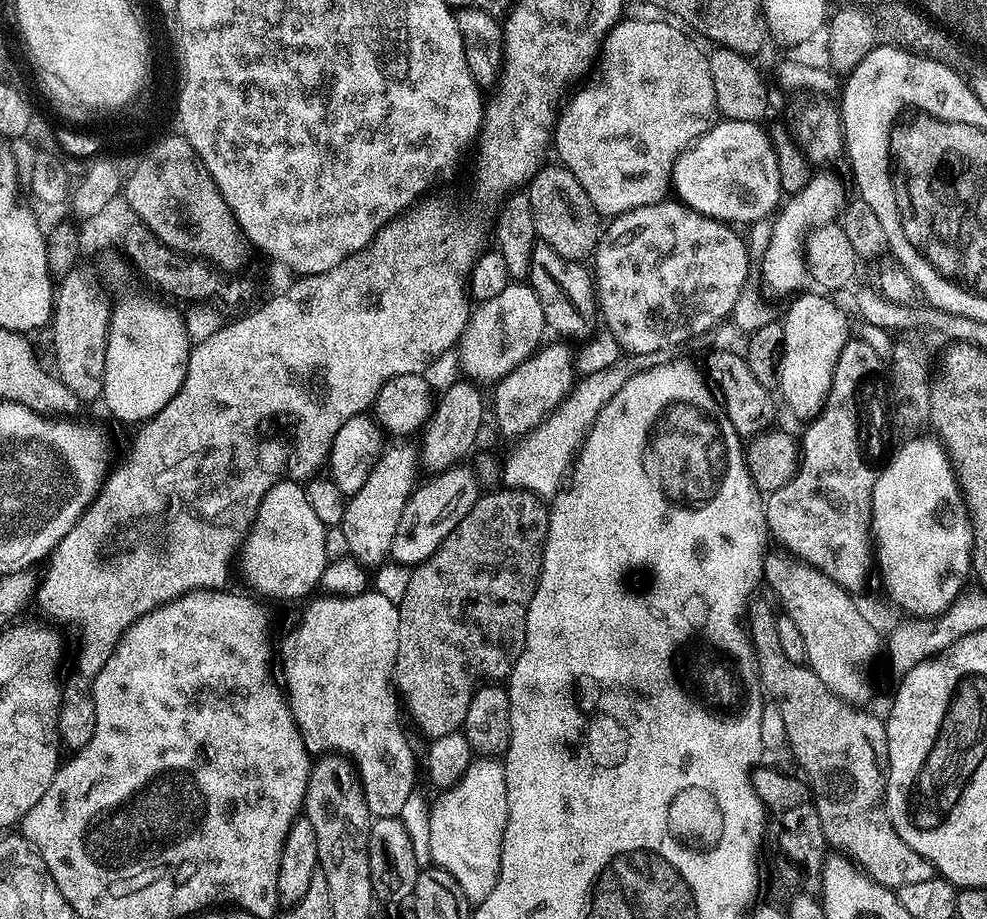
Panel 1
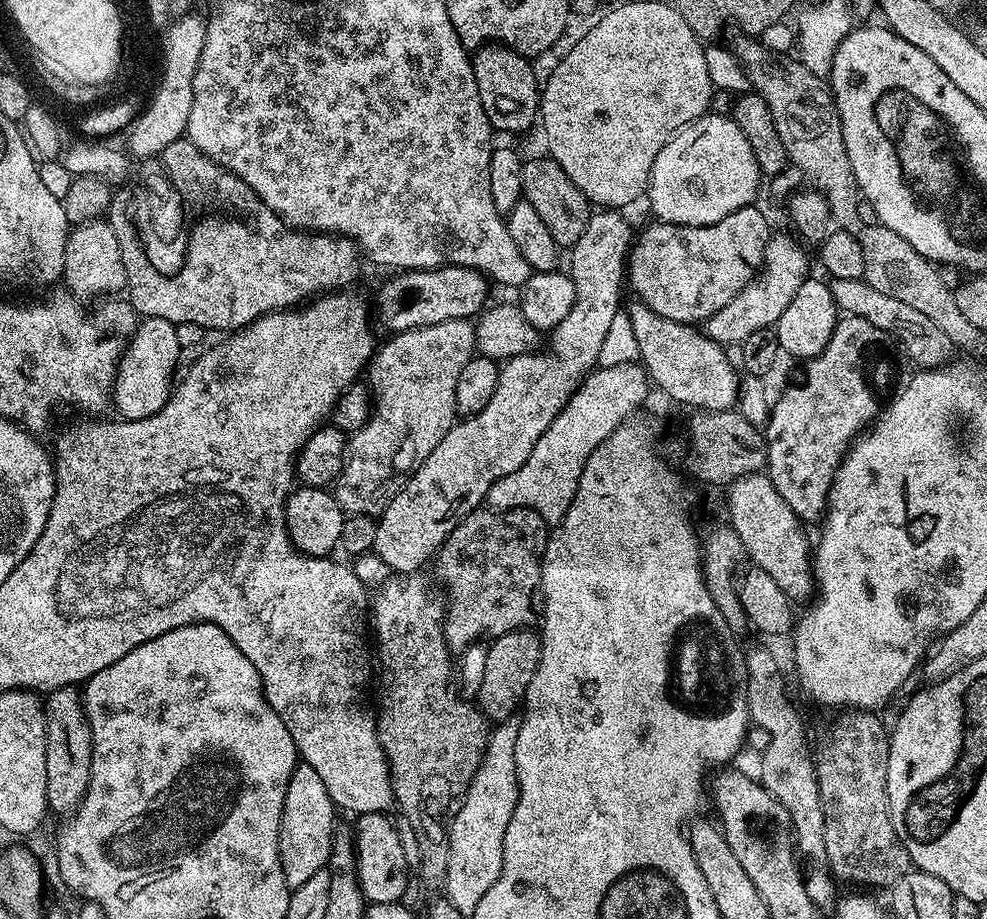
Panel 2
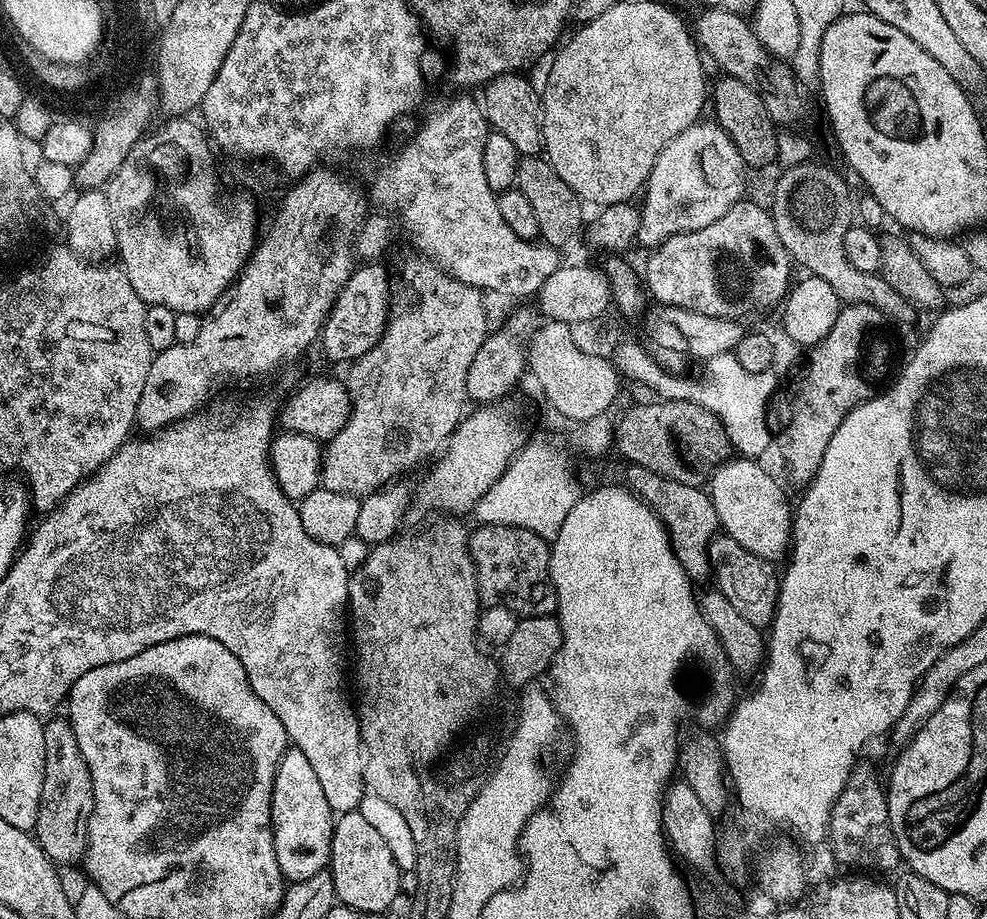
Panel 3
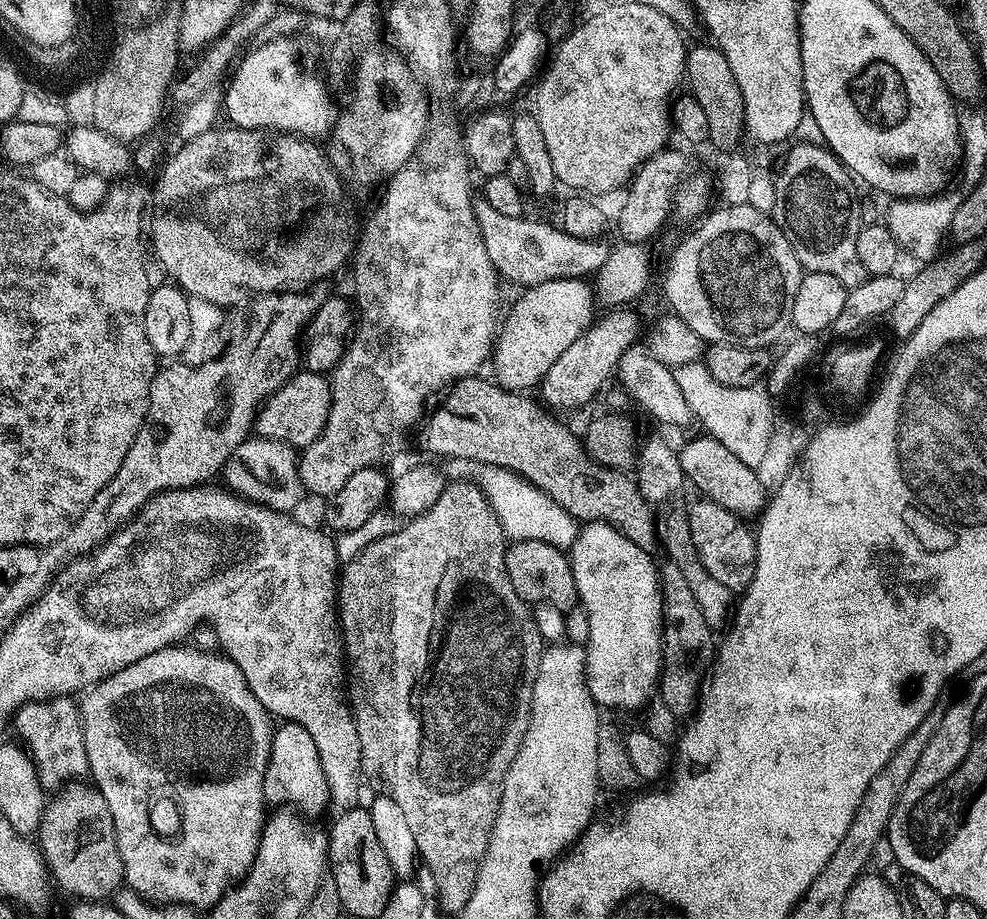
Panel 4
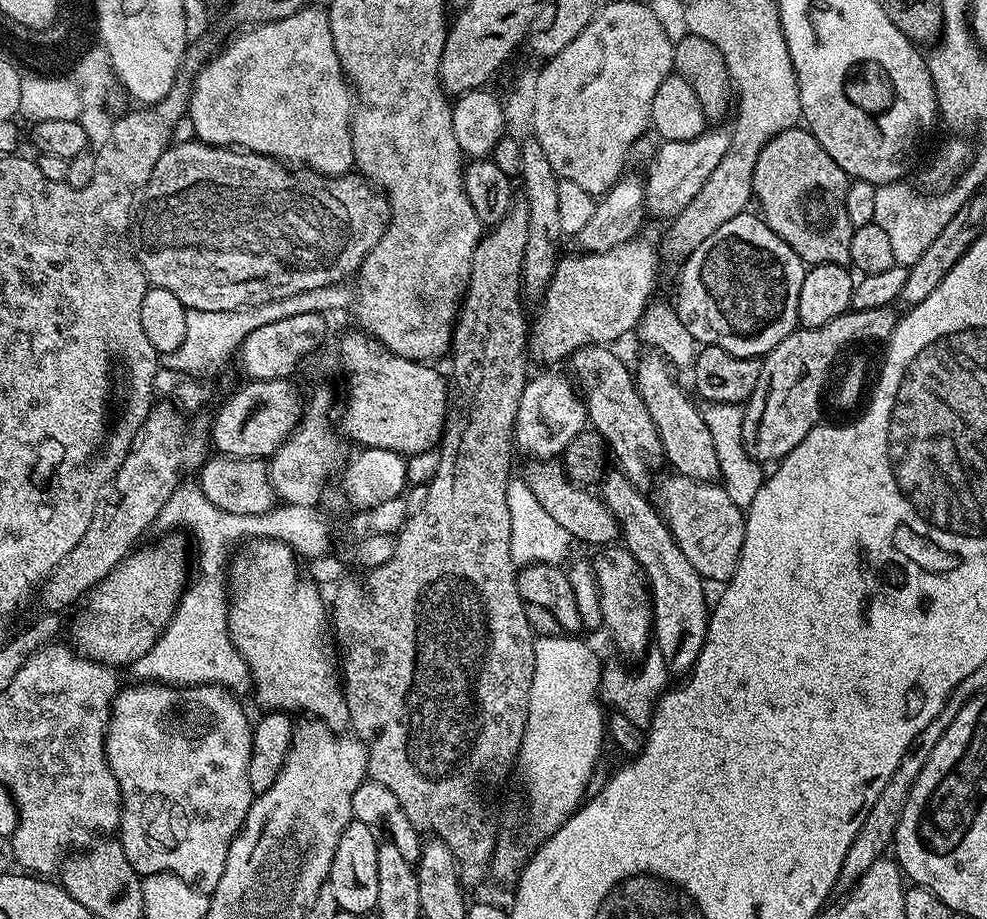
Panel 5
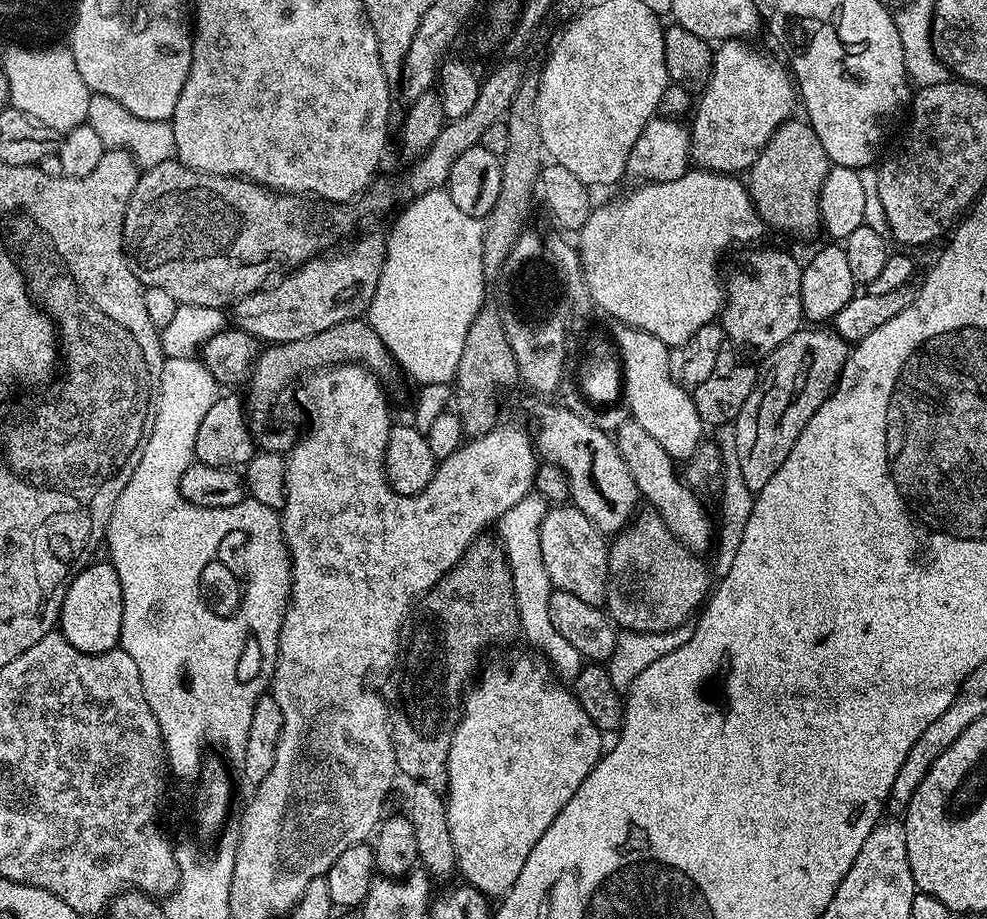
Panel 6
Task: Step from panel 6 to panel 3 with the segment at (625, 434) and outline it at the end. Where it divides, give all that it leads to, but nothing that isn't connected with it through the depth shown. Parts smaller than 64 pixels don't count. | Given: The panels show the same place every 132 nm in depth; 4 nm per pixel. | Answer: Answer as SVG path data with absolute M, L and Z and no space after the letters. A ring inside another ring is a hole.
M718 534L708 544L708 560L711 562L713 575L716 576L714 580L716 587L726 595L734 610L755 628L767 629L775 616L779 592L778 574L774 572L775 565L746 550L734 538L723 534Z

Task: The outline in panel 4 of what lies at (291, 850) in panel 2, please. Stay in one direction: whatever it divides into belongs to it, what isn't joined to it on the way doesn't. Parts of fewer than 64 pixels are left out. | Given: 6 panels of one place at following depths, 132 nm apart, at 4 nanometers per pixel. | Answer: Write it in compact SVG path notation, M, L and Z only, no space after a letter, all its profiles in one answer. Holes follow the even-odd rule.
M284 722L273 731L264 779L264 798L269 805L289 804L308 816L316 816L324 807L329 807L328 783L318 758L318 748L314 746L314 738L310 738L302 726Z

